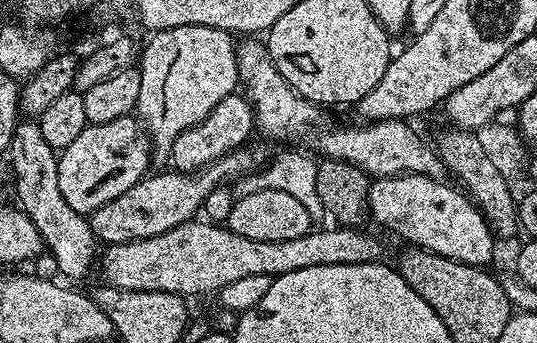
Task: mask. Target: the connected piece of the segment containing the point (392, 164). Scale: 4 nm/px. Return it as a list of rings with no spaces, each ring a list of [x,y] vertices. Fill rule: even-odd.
[[[245,38],[237,44],[237,78],[243,95],[253,107],[253,118],[259,132],[273,140],[290,140],[290,145],[317,144],[322,157],[351,162],[368,172],[370,177],[430,176],[445,180],[445,163],[432,143],[424,144],[412,123],[403,120],[375,120],[357,124],[331,124],[324,116],[322,105],[303,98],[279,74],[268,47],[260,39]],[[299,143],[299,144],[295,144]]]

